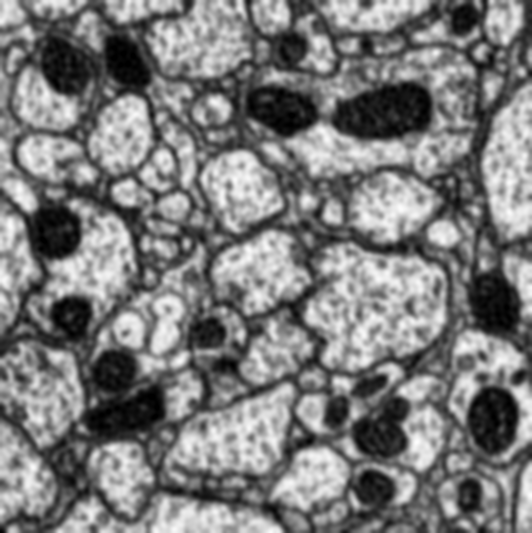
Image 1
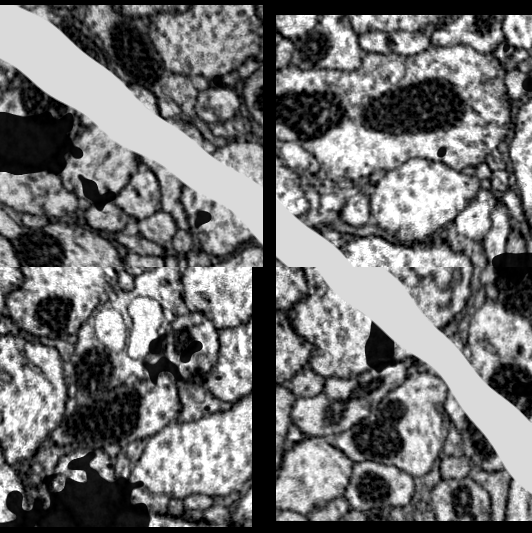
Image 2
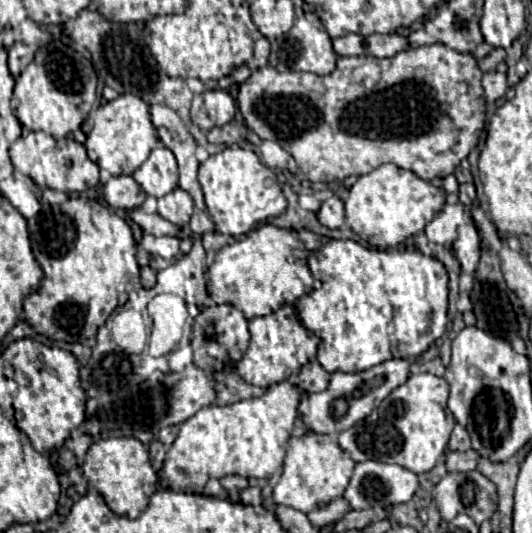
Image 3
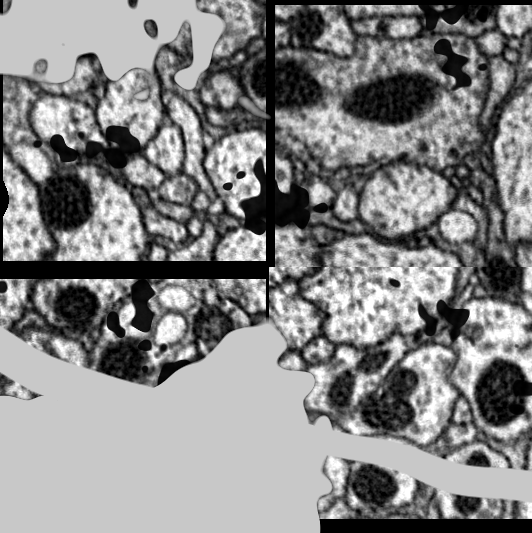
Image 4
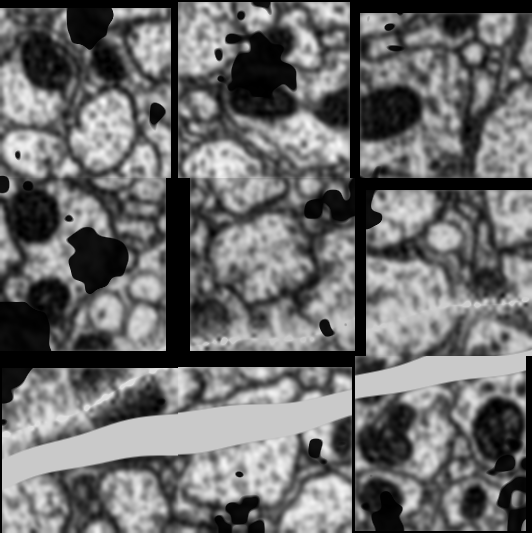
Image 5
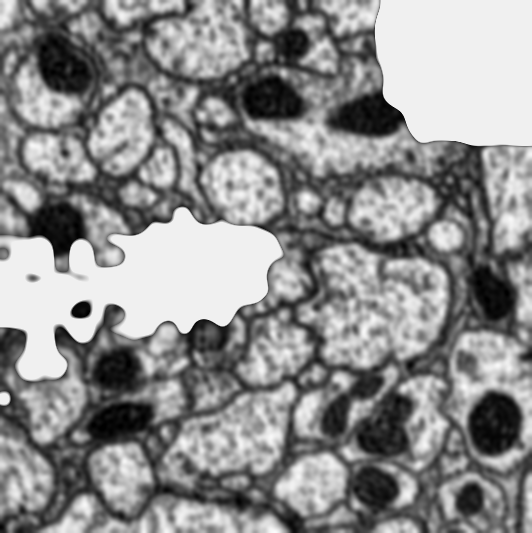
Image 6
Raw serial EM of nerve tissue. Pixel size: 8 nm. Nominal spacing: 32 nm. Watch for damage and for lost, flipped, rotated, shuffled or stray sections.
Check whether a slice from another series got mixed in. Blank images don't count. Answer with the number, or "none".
none

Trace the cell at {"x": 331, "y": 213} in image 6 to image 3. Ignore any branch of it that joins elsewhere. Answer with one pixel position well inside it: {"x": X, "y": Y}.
{"x": 331, "y": 214}

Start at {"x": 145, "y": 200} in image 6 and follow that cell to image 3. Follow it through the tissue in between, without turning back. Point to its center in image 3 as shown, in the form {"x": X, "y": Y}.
{"x": 121, "y": 192}

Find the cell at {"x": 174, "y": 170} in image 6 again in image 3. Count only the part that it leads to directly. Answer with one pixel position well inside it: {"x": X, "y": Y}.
{"x": 158, "y": 177}

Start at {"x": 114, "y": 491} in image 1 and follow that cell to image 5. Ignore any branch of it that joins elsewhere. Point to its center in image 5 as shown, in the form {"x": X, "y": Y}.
{"x": 132, "y": 497}

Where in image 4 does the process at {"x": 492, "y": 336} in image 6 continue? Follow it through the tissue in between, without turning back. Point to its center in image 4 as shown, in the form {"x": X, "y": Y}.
{"x": 500, "y": 369}

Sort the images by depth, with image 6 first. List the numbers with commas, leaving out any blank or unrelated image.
6, 4, 5, 1, 2, 3

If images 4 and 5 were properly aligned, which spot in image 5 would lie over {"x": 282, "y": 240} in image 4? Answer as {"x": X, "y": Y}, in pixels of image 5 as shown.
{"x": 272, "y": 228}

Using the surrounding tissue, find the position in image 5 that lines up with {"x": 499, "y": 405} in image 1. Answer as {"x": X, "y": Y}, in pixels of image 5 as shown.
{"x": 504, "y": 414}

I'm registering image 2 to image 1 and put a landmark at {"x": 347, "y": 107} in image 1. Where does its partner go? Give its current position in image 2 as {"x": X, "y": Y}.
{"x": 372, "y": 104}

